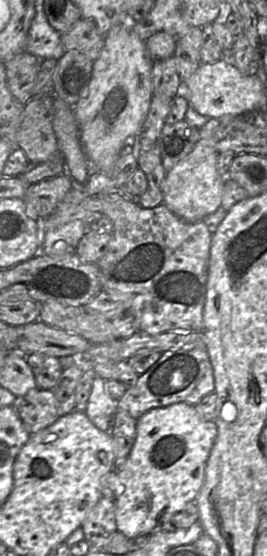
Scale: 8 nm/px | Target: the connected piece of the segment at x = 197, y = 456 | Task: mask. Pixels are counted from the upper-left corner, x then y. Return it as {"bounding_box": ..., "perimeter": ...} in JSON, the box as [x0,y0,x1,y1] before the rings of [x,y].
{"bounding_box":[114,402,217,537],"perimeter":[[[178,402],[145,412],[137,420],[136,439],[130,453],[121,465],[114,468],[118,479],[118,494],[115,499],[117,530],[127,537],[150,533],[156,530],[163,519],[196,500],[204,483],[206,464],[217,434],[215,422],[203,420],[194,405],[189,403]]]}

